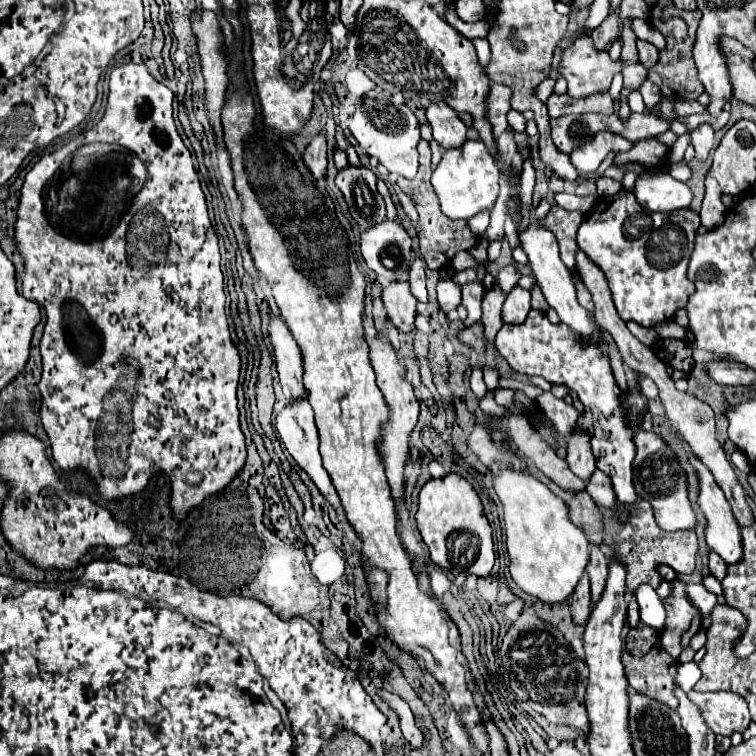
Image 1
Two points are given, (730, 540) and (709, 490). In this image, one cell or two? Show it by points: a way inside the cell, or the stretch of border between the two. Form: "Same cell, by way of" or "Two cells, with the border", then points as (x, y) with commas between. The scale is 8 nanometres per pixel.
Same cell, by way of (715, 515)

